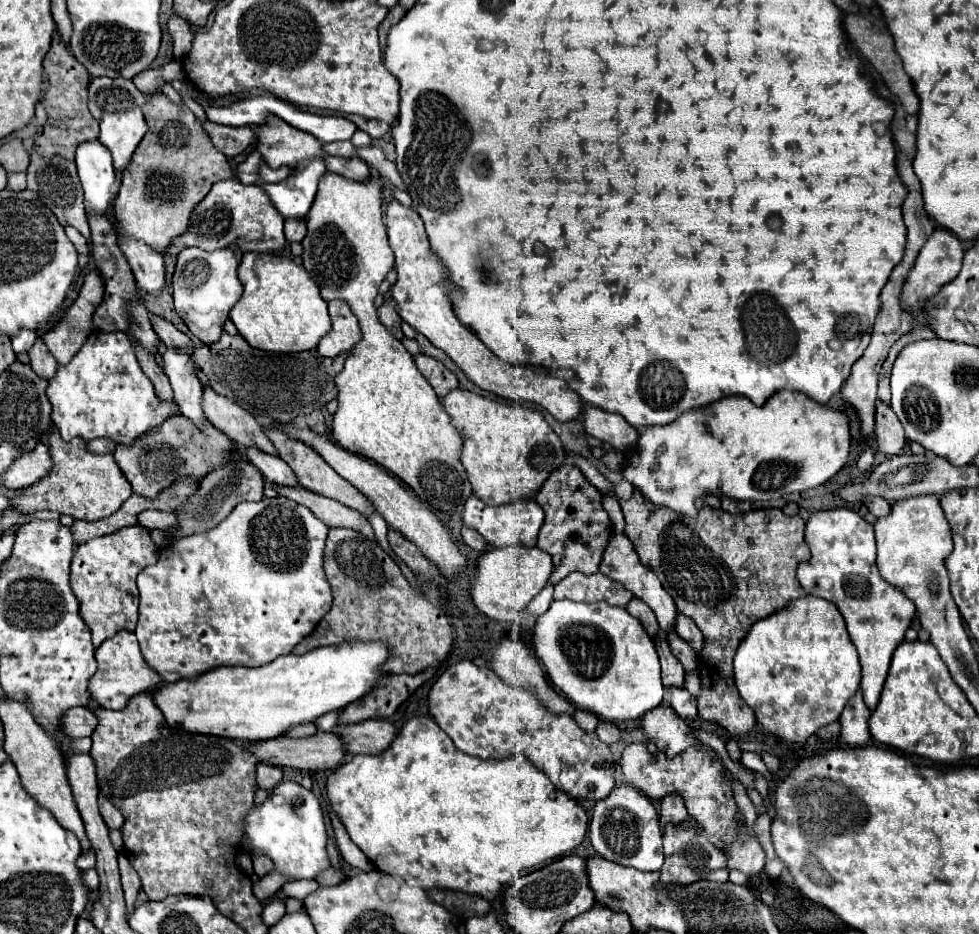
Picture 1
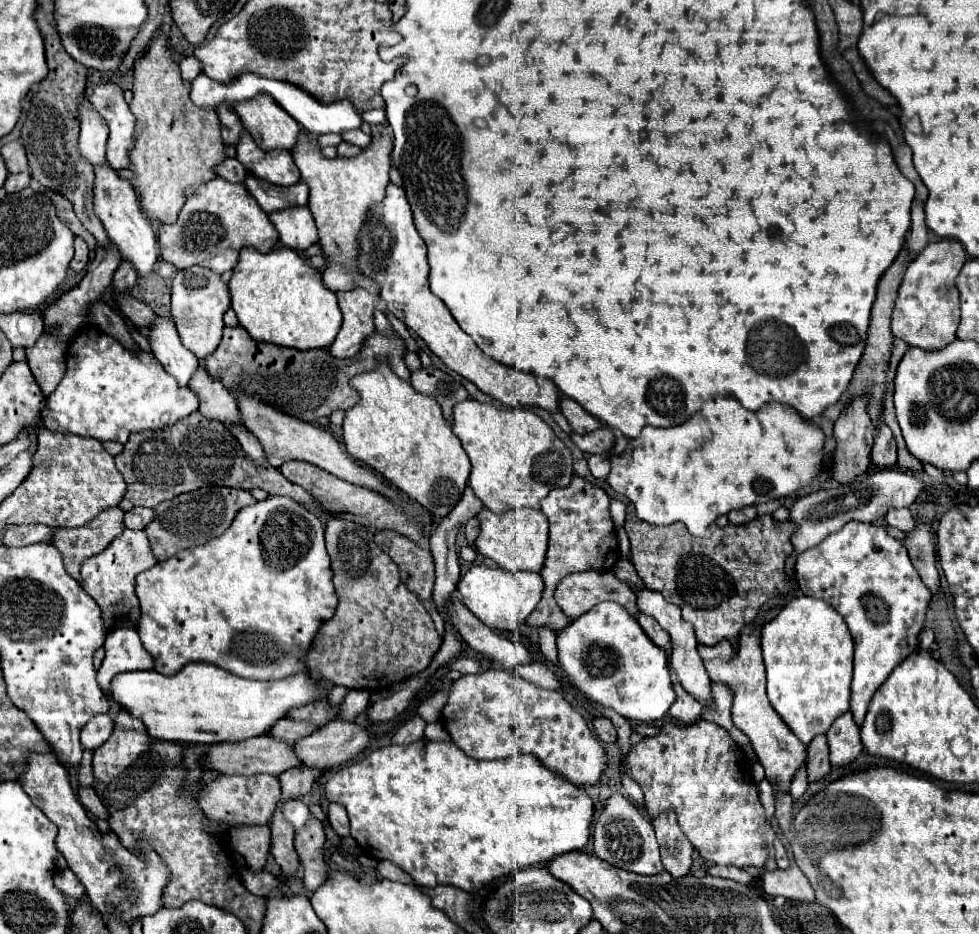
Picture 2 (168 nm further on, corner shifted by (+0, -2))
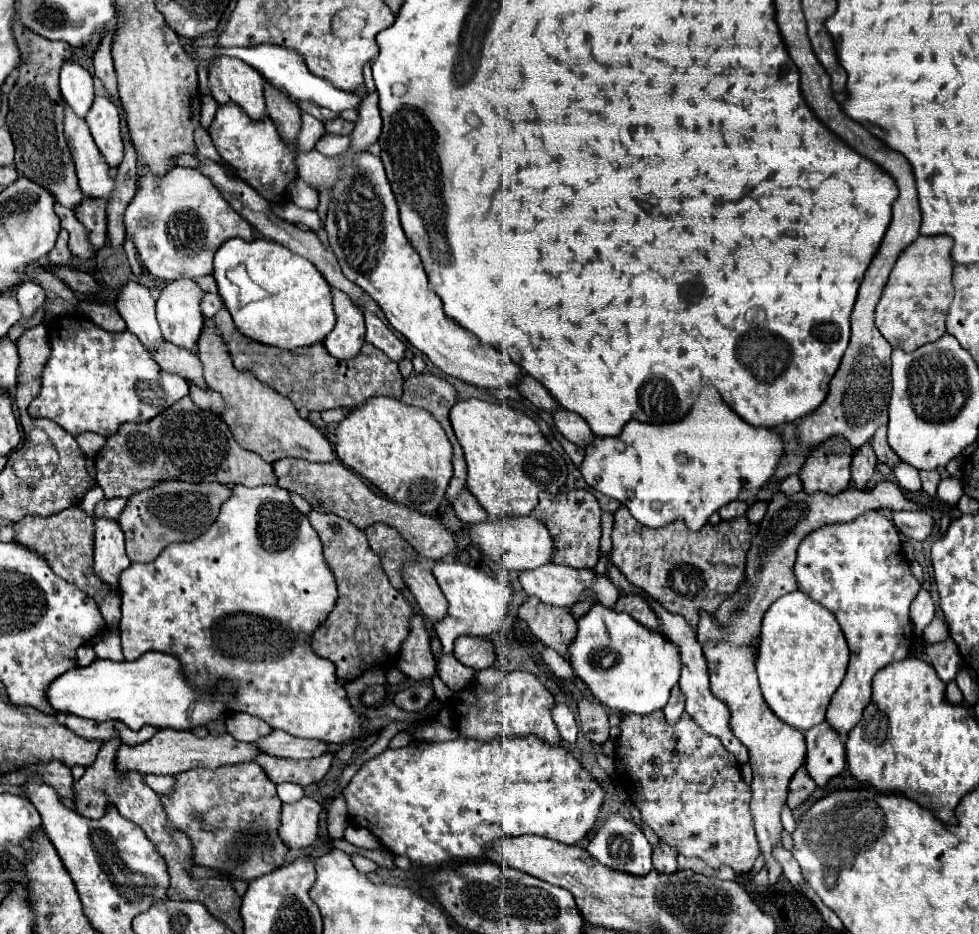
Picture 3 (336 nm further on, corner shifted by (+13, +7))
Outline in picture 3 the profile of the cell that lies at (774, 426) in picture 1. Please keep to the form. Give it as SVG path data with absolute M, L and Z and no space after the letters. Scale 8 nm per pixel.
M704 386L690 412L672 424L644 424L630 420L618 436L594 438L586 446L580 472L588 486L620 500L630 514L644 526L660 528L676 520L684 520L688 530L700 530L712 512L736 500L742 490L762 488L778 468L784 456L784 438L772 428L752 426L744 422L730 406L724 404L716 388Z

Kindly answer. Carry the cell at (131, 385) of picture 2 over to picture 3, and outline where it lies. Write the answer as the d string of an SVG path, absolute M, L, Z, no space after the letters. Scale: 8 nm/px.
M60 316L50 320L52 356L42 372L42 390L30 402L32 418L48 418L70 434L96 432L112 436L124 422L146 422L188 394L182 376L160 370L148 348L126 332L106 332L88 318Z

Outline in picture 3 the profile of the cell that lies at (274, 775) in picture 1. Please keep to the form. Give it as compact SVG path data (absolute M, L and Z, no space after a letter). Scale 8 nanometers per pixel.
M256 762L214 770L194 768L176 774L176 790L170 796L162 796L162 804L172 826L190 836L196 864L250 882L272 872L286 858L288 848L278 836L282 802L276 798L276 786Z

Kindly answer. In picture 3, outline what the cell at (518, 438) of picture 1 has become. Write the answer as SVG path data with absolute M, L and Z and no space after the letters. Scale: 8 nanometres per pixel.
M470 398L452 406L450 422L468 466L466 488L490 516L526 516L538 504L540 492L556 494L566 486L566 460L524 412Z

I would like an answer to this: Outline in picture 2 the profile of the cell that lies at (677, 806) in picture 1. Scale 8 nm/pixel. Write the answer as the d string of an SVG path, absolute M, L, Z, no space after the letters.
M663 813L653 819L657 841L661 845L661 861L673 877L683 877L693 865L693 847L677 825L675 813Z

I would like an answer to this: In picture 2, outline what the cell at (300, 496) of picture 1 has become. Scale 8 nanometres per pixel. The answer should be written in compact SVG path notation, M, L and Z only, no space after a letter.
M199 411L191 413L185 419L179 419L173 427L133 433L125 443L125 451L115 457L115 465L127 483L127 491L119 503L123 511L129 511L137 505L155 507L161 501L207 485L223 485L245 491L259 487L269 495L287 495L297 503L309 503L323 509L309 493L305 493L305 489L285 479L279 469L265 463L253 463L223 423L205 419Z

